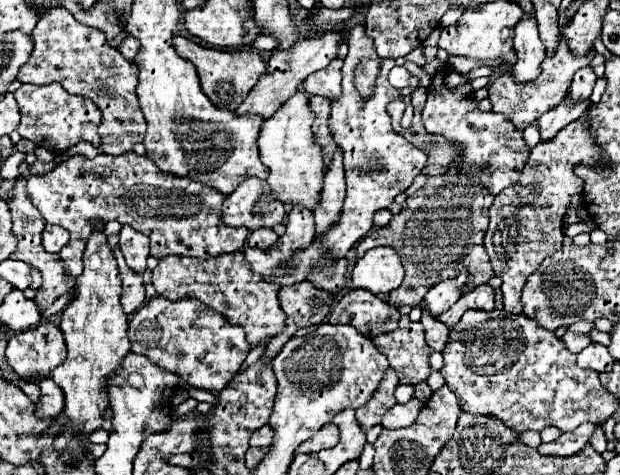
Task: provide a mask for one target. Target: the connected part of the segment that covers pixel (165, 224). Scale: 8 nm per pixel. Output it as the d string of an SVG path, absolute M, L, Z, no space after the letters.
M134 151L118 157L98 153L94 159L72 155L44 175L32 175L23 161L19 165L19 173L20 177L26 177L28 197L46 223L54 223L70 231L70 241L60 251L60 257L72 277L82 273L82 253L88 237L112 219L148 235L150 255L156 259L166 255L208 259L240 251L250 233L240 227L234 229L220 223L220 207L226 199L224 195L196 181L160 173L152 161L136 155Z

